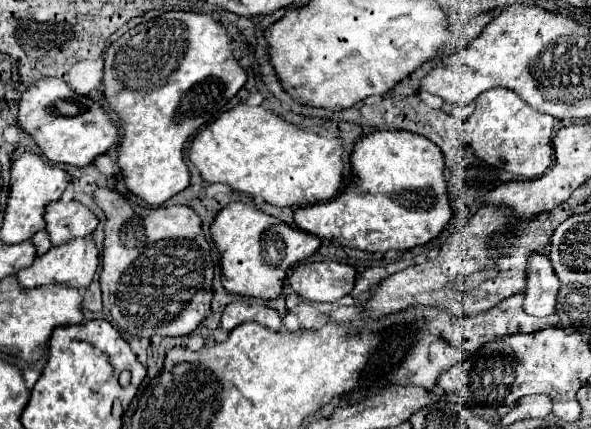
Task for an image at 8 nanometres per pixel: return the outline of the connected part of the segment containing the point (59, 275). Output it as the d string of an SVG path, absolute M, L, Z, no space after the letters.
M74 238L66 244L52 246L46 254L36 256L32 266L18 272L18 280L24 288L36 288L44 284L62 284L72 288L88 288L94 272L98 270L98 248L92 238Z

